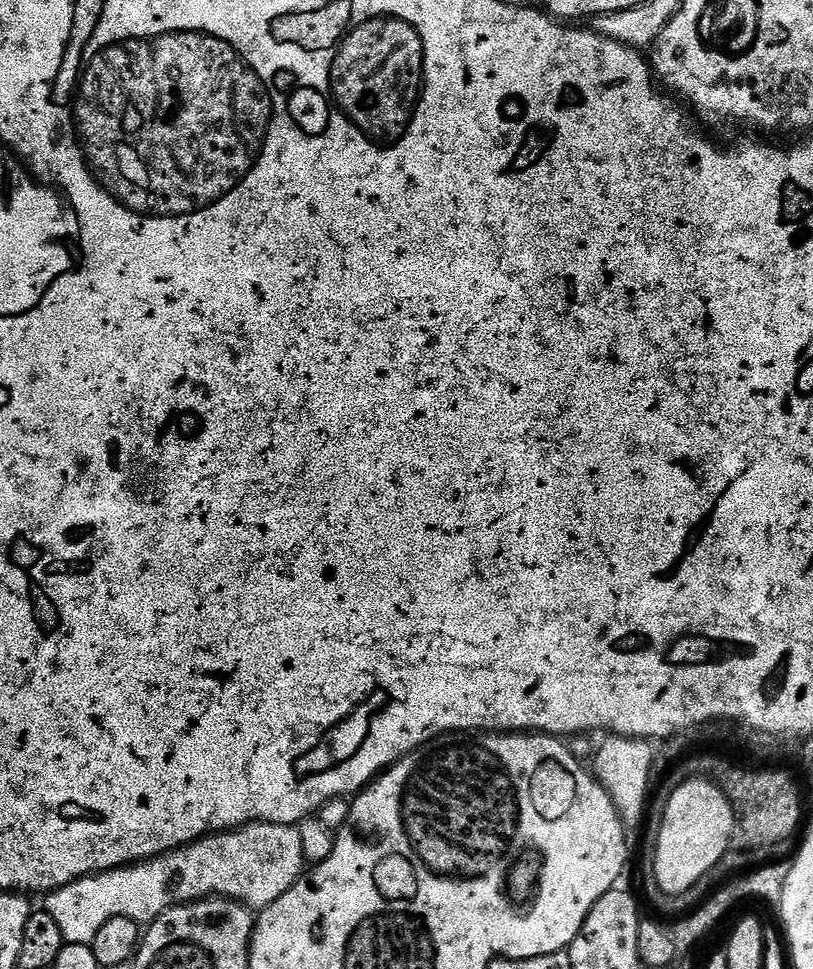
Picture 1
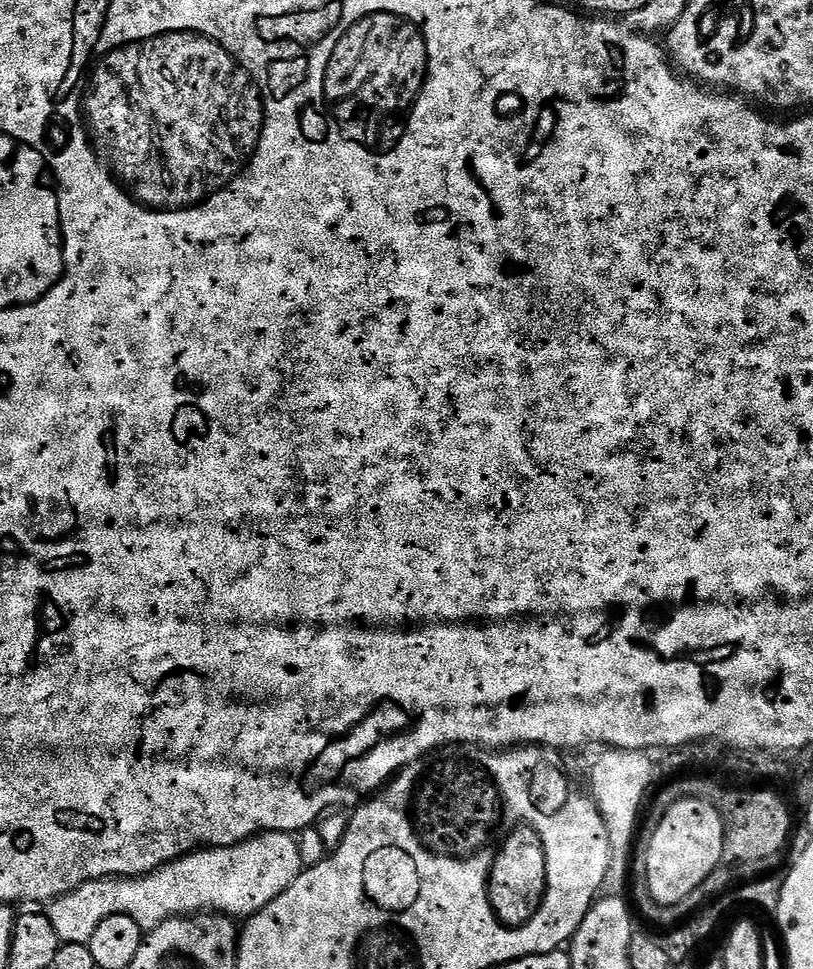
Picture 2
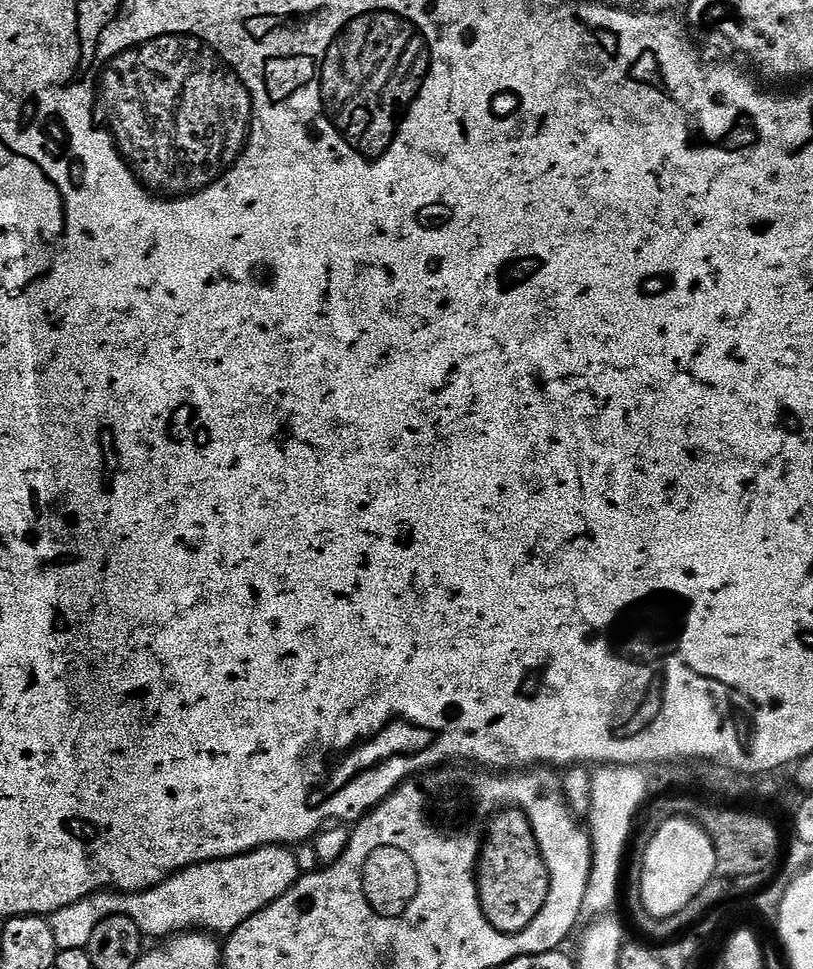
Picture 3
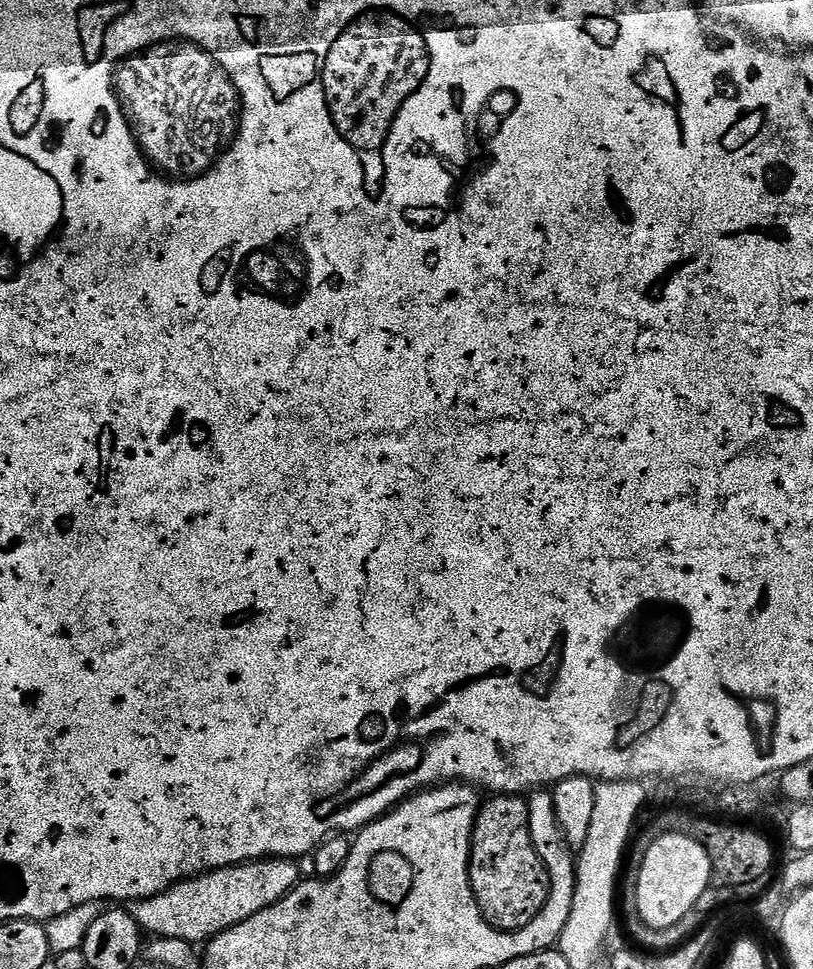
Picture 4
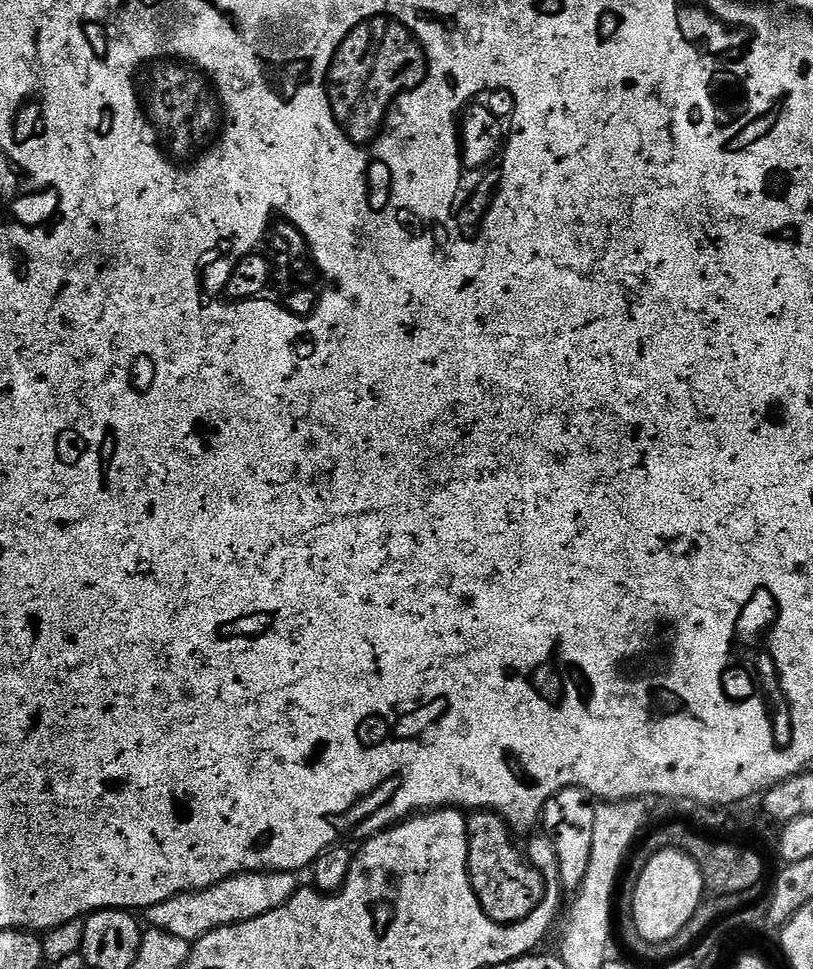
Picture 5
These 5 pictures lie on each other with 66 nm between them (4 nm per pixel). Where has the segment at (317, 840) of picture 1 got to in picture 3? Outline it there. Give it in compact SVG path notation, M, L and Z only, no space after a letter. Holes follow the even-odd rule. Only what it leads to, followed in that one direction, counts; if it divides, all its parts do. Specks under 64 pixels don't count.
M311 842L295 845L294 851L288 846L271 844L265 848L255 848L244 856L191 864L145 892L95 892L70 906L62 906L62 910L53 912L47 919L50 930L54 930L56 947L62 951L87 949L94 926L111 916L130 918L148 938L167 938L178 932L193 930L227 934L242 926L246 918L282 898L286 890L296 885L302 873L314 872L317 868L318 854L314 854ZM292 852L296 852L296 856Z

